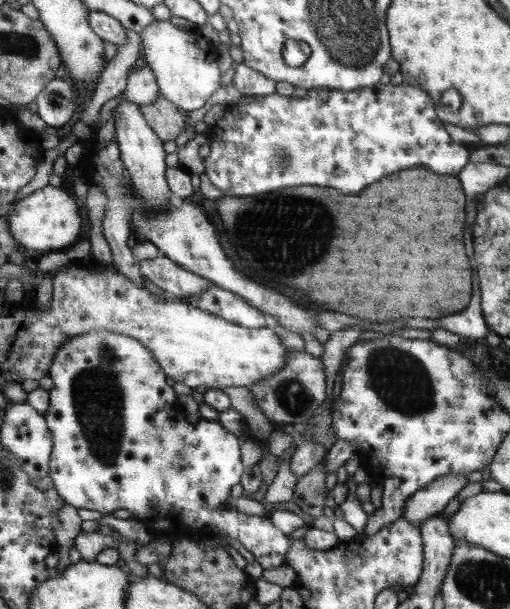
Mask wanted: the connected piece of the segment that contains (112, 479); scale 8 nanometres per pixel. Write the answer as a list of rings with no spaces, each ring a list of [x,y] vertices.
[[[93,330],[73,335],[73,337],[67,339],[65,344],[61,345],[61,348],[57,349],[56,360],[53,361],[50,377],[53,379],[54,388],[49,391],[50,408],[43,415],[47,420],[48,430],[52,434],[53,442],[51,465],[49,466],[48,474],[51,476],[54,486],[56,486],[57,493],[61,495],[61,498],[65,499],[66,504],[76,509],[98,510],[103,515],[110,514],[119,508],[126,508],[133,513],[131,518],[146,524],[154,534],[160,532],[162,538],[169,539],[171,542],[193,538],[193,533],[197,530],[200,533],[202,531],[206,537],[214,537],[217,536],[217,531],[224,531],[231,539],[240,542],[247,551],[252,553],[264,570],[279,568],[279,566],[286,564],[288,551],[292,546],[291,536],[285,535],[267,516],[249,516],[249,514],[239,512],[235,506],[231,505],[229,492],[231,492],[231,488],[235,488],[235,484],[239,484],[239,478],[242,478],[244,474],[241,452],[239,452],[239,448],[241,448],[239,438],[228,432],[219,421],[208,421],[201,418],[195,428],[191,426],[191,432],[189,432],[189,424],[187,424],[187,432],[183,432],[183,434],[187,434],[185,436],[187,440],[185,442],[177,442],[177,438],[179,438],[177,434],[181,432],[179,417],[183,415],[183,408],[178,403],[173,388],[167,386],[167,376],[165,376],[164,370],[161,369],[161,365],[157,363],[157,358],[153,355],[153,351],[143,345],[139,339],[103,330]]]

